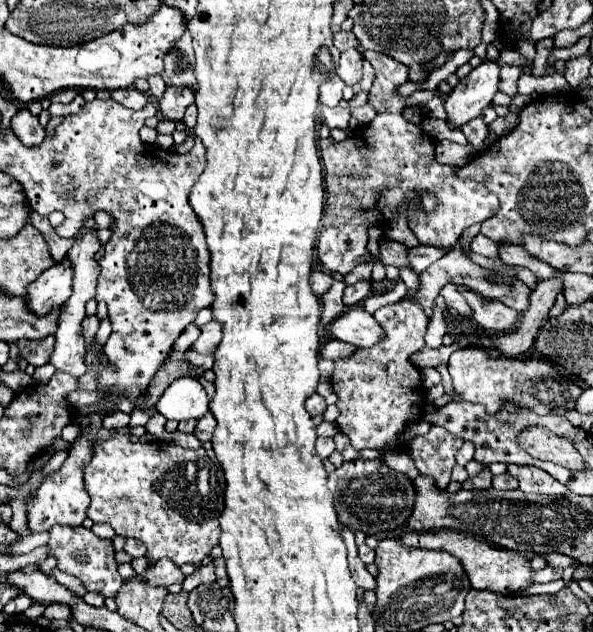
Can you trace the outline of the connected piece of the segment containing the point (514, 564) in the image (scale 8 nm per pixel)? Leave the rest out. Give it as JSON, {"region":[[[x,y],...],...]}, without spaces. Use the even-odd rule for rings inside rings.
{"region":[[[412,531],[412,533],[400,533],[400,535],[396,535],[396,539],[404,545],[442,549],[442,551],[454,555],[460,561],[460,565],[474,589],[488,589],[488,591],[494,591],[500,595],[510,595],[512,591],[528,587],[532,583],[532,567],[524,555],[520,555],[516,551],[508,551],[508,549],[496,549],[482,539],[476,539],[476,537],[460,533],[460,531],[438,531],[438,533]]]}

